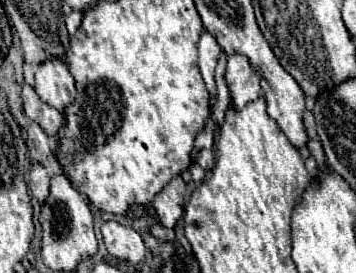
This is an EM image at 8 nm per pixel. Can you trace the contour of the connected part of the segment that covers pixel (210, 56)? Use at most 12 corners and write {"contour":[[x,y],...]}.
{"contour":[[202,33],[198,43],[198,67],[216,105],[214,69],[220,45],[210,33]]}

